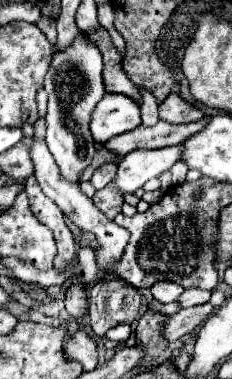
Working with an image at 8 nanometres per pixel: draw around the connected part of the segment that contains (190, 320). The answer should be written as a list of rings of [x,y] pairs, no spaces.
[[[204,304],[204,306],[196,306],[196,308],[184,308],[176,314],[170,316],[170,320],[164,326],[164,336],[168,338],[168,342],[176,342],[186,334],[192,334],[202,322],[208,320],[208,316],[214,312],[212,304]]]

